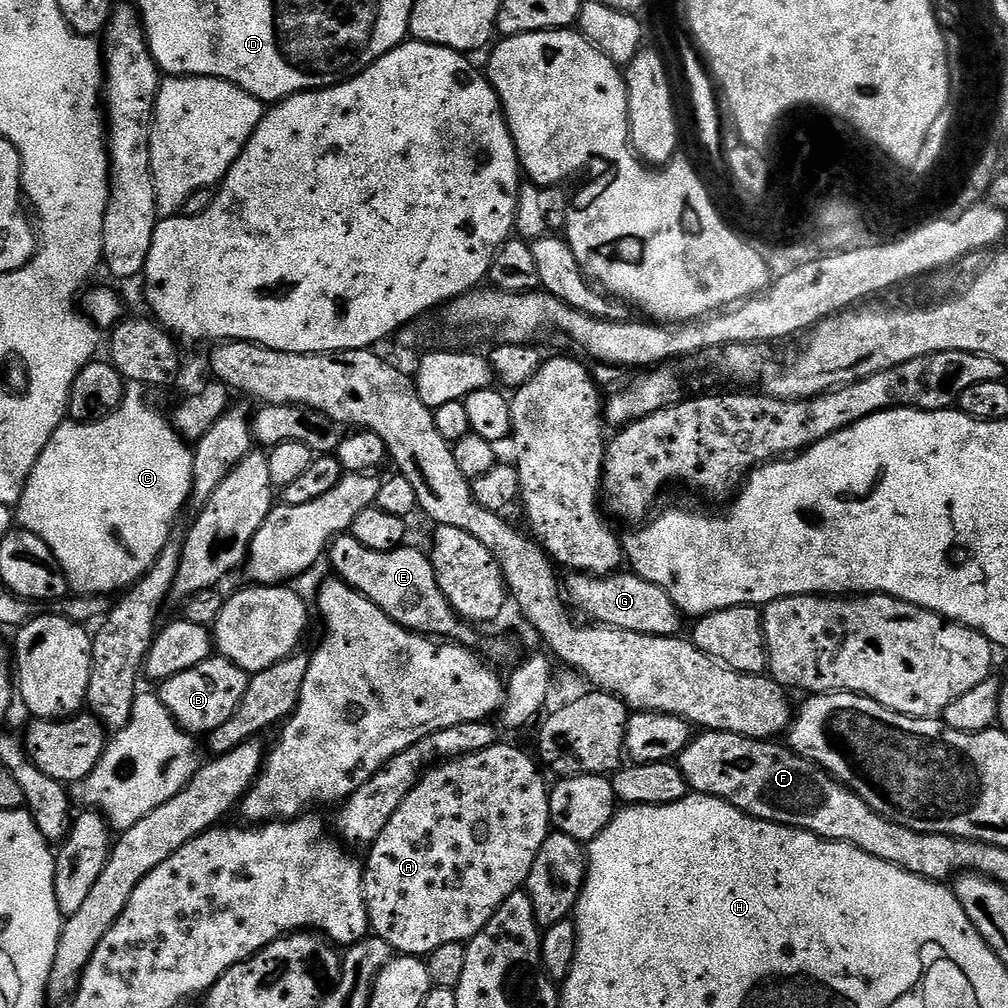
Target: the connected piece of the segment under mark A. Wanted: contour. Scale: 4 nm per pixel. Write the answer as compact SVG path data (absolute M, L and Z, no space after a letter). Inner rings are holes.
M501 742L469 756L457 756L447 762L437 763L421 776L414 790L410 790L410 794L402 802L402 806L398 806L390 822L386 822L386 830L382 830L382 834L378 834L376 841L367 849L368 860L366 859L364 864L364 897L371 931L378 938L382 938L382 942L389 944L393 953L427 958L431 952L438 950L438 946L464 944L473 940L484 929L486 922L494 918L498 906L502 906L502 902L506 902L510 894L521 891L527 885L530 866L534 866L534 858L538 858L538 850L542 850L542 842L546 842L552 828L548 801L550 788L547 783L544 785L545 773L541 765L533 757L532 760L522 749L511 748L507 742Z

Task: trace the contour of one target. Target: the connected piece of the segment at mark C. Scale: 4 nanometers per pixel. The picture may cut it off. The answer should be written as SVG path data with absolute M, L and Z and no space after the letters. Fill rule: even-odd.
M128 384L124 399L120 402L120 407L103 420L94 420L91 422L65 422L54 430L52 441L42 450L34 470L28 476L26 486L20 495L20 503L15 505L14 516L18 521L19 527L25 532L40 536L46 546L54 554L56 561L60 563L60 568L64 571L65 578L68 579L69 589L73 593L81 596L107 596L123 593L132 587L137 580L143 576L144 572L158 558L162 546L167 542L168 537L172 535L174 525L177 523L180 511L184 508L184 503L189 503L192 495L192 475L198 471L197 461L192 458L192 448L185 442L184 438L177 435L175 428L172 427L169 417L160 412L155 412L148 405L145 389L138 384Z

